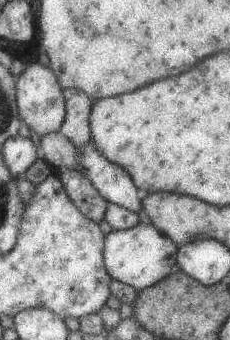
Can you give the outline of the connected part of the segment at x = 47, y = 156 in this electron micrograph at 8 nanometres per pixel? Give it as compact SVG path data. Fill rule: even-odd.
M54 131L40 137L44 161L48 165L58 167L62 172L68 169L78 168L78 148L69 141L61 132Z

